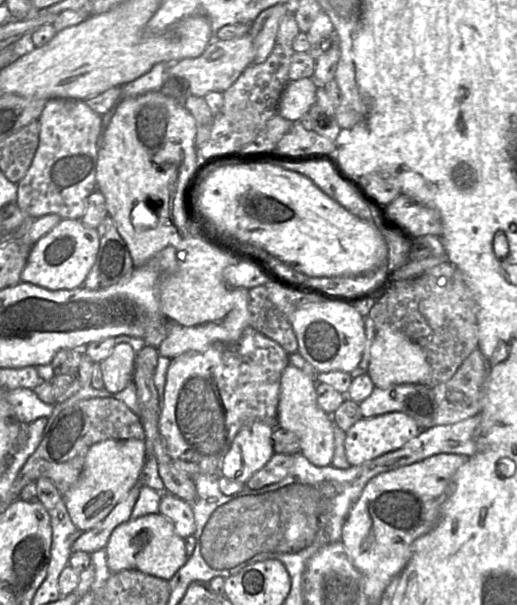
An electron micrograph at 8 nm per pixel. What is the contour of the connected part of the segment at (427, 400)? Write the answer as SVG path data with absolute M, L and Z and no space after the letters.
M398 384L388 388L374 387L372 393L359 403L361 414L364 418L377 416L389 412L402 412L415 420L421 430L433 427L436 414L433 387L425 384Z

